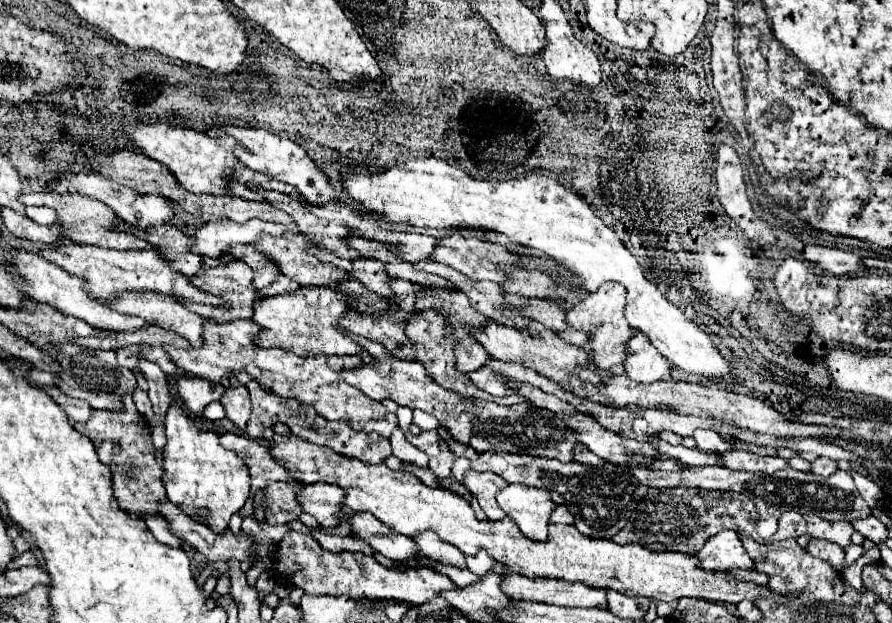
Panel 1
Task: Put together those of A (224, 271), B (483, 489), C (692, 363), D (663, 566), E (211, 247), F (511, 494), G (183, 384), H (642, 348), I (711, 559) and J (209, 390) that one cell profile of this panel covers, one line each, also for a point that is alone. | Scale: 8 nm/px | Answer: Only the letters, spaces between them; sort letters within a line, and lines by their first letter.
A
B
C
D
E
F
G J
H
I

